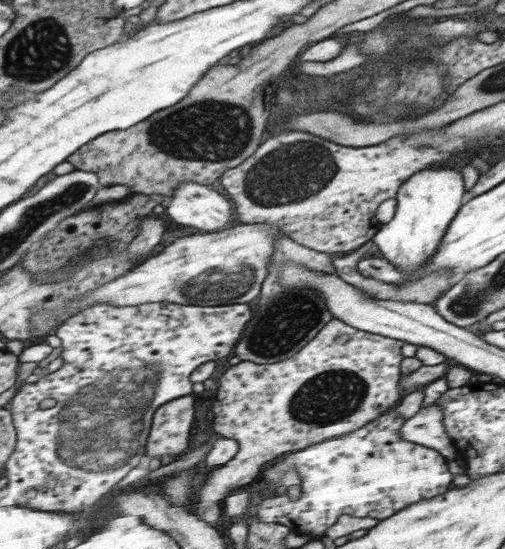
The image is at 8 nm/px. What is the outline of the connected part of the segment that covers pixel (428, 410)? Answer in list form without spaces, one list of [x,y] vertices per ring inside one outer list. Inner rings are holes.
[[[437,403],[427,407],[421,407],[408,420],[404,420],[404,425],[400,429],[401,437],[405,441],[423,445],[429,449],[435,449],[447,459],[455,457],[454,445],[449,441],[449,437],[444,431],[441,416],[443,411]]]

